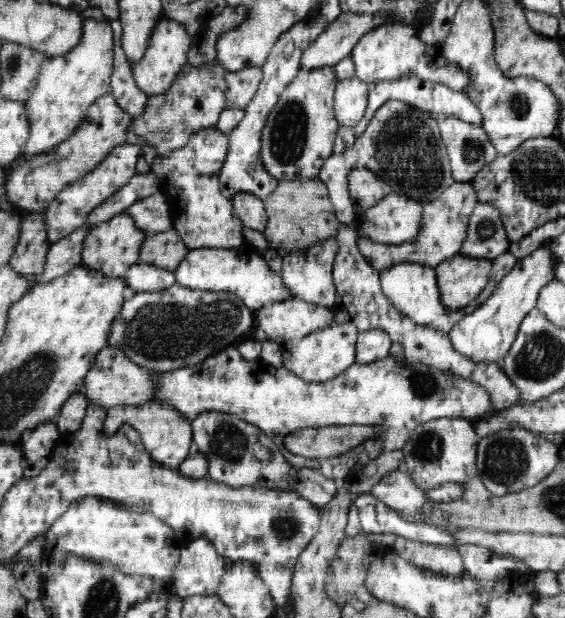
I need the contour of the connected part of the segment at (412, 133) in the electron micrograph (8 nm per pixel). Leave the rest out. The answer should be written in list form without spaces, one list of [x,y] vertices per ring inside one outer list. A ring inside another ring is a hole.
[[[396,100],[387,101],[375,111],[365,132],[356,137],[354,145],[341,153],[334,151],[319,172],[318,178],[328,188],[340,225],[356,225],[357,221],[358,210],[348,198],[347,176],[353,168],[377,172],[393,192],[421,204],[438,199],[443,190],[454,182],[448,152],[436,119],[426,111]]]

